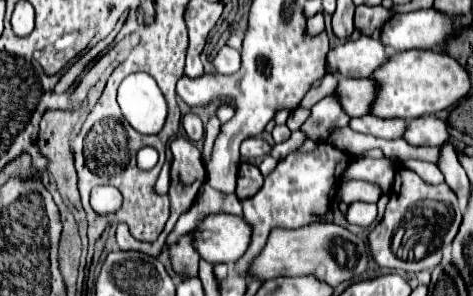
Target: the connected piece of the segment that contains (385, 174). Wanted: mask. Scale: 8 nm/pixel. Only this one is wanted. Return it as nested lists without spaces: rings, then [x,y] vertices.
[[[363,158],[363,160],[351,162],[351,166],[347,168],[343,178],[359,178],[359,180],[369,180],[371,184],[377,184],[381,188],[381,198],[377,202],[377,210],[383,216],[387,200],[389,200],[389,190],[393,184],[393,172],[395,172],[395,166],[389,158],[383,158],[383,160]]]

